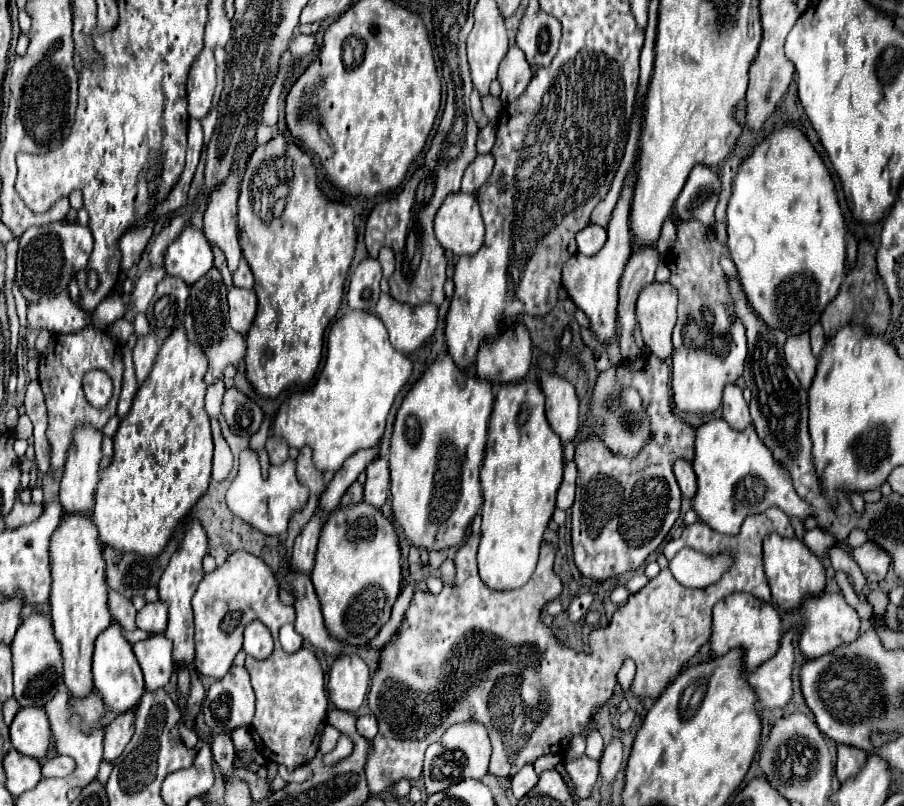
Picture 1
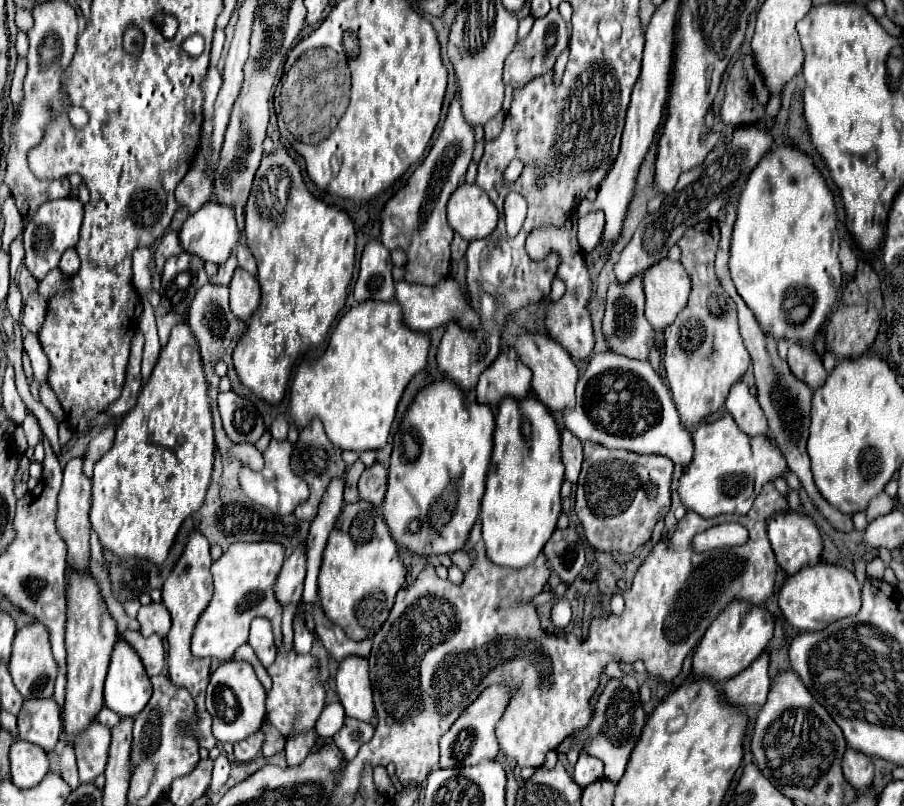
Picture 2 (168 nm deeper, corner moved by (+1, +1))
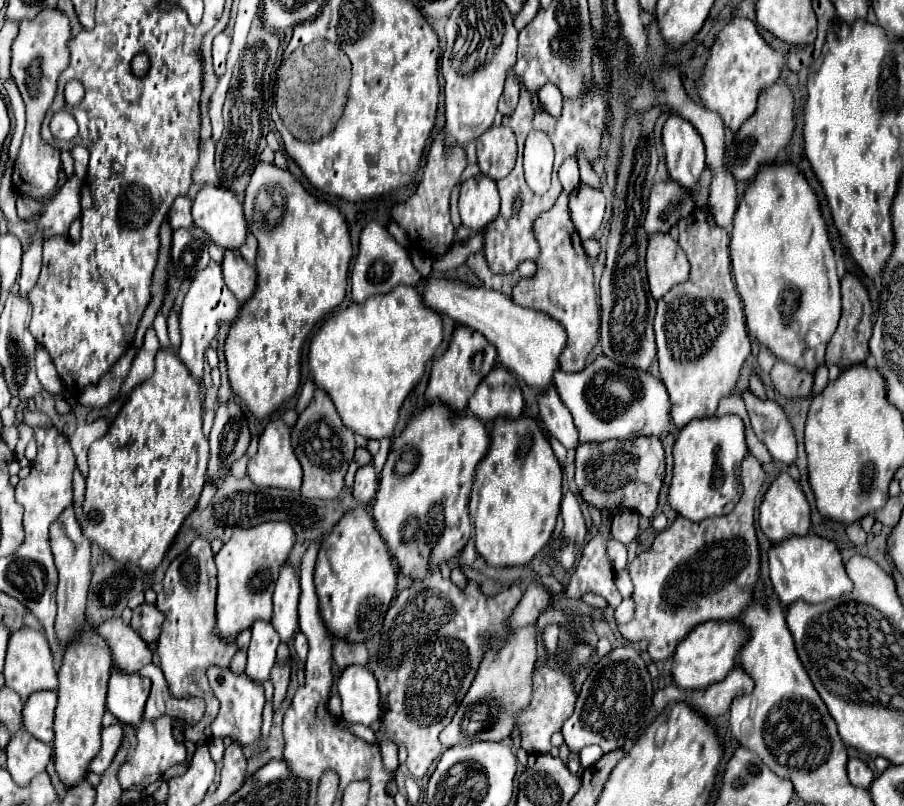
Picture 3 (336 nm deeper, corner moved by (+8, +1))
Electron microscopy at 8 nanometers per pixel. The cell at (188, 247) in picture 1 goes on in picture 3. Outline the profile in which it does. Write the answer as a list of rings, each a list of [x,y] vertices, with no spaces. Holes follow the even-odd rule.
[[[202,185],[192,205],[194,225],[208,231],[210,239],[220,247],[240,247],[246,241],[248,225],[242,201],[226,187]]]

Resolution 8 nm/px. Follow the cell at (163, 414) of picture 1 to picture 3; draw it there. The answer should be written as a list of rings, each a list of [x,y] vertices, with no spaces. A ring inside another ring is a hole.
[[[158,351],[152,377],[130,393],[106,435],[90,447],[88,463],[90,473],[86,477],[82,507],[84,535],[118,563],[134,563],[146,573],[154,571],[162,563],[180,525],[194,511],[207,481],[208,441],[202,433],[202,403],[198,399],[196,379],[188,375],[176,353]]]

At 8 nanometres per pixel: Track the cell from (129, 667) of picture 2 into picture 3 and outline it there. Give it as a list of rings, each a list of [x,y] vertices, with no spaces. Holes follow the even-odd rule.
[[[112,671],[106,707],[120,723],[136,727],[142,721],[150,689],[151,681],[146,677],[120,675],[120,671]]]

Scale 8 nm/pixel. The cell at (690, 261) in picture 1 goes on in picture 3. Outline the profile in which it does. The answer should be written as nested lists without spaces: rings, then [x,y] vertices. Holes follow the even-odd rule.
[[[708,209],[694,211],[686,221],[680,221],[680,247],[686,251],[690,261],[690,277],[684,283],[674,285],[660,301],[654,319],[656,345],[658,345],[658,365],[662,383],[670,395],[670,417],[672,423],[682,429],[696,417],[714,417],[718,401],[728,397],[736,387],[740,369],[750,355],[750,339],[746,331],[746,321],[742,315],[742,301],[732,281],[730,253],[728,253],[728,231],[714,223]]]

